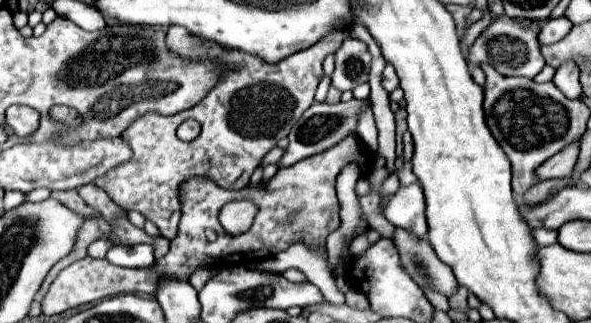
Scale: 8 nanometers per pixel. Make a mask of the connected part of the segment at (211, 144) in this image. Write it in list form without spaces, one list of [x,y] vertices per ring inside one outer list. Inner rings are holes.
[[[335,28],[311,48],[295,52],[295,56],[279,64],[265,64],[249,54],[245,54],[245,60],[227,62],[227,66],[235,66],[235,70],[227,70],[193,108],[173,116],[149,112],[133,120],[121,134],[127,146],[131,146],[133,158],[111,168],[103,178],[97,178],[95,184],[103,188],[117,206],[137,210],[149,218],[159,228],[161,236],[169,240],[175,238],[181,218],[177,198],[179,184],[189,176],[209,176],[223,188],[237,190],[247,186],[263,156],[291,132],[291,126],[313,104],[315,88],[323,76],[321,62],[327,54],[333,54],[343,40],[345,34]],[[187,118],[201,122],[201,134],[193,142],[183,142],[175,136],[177,126]]]

